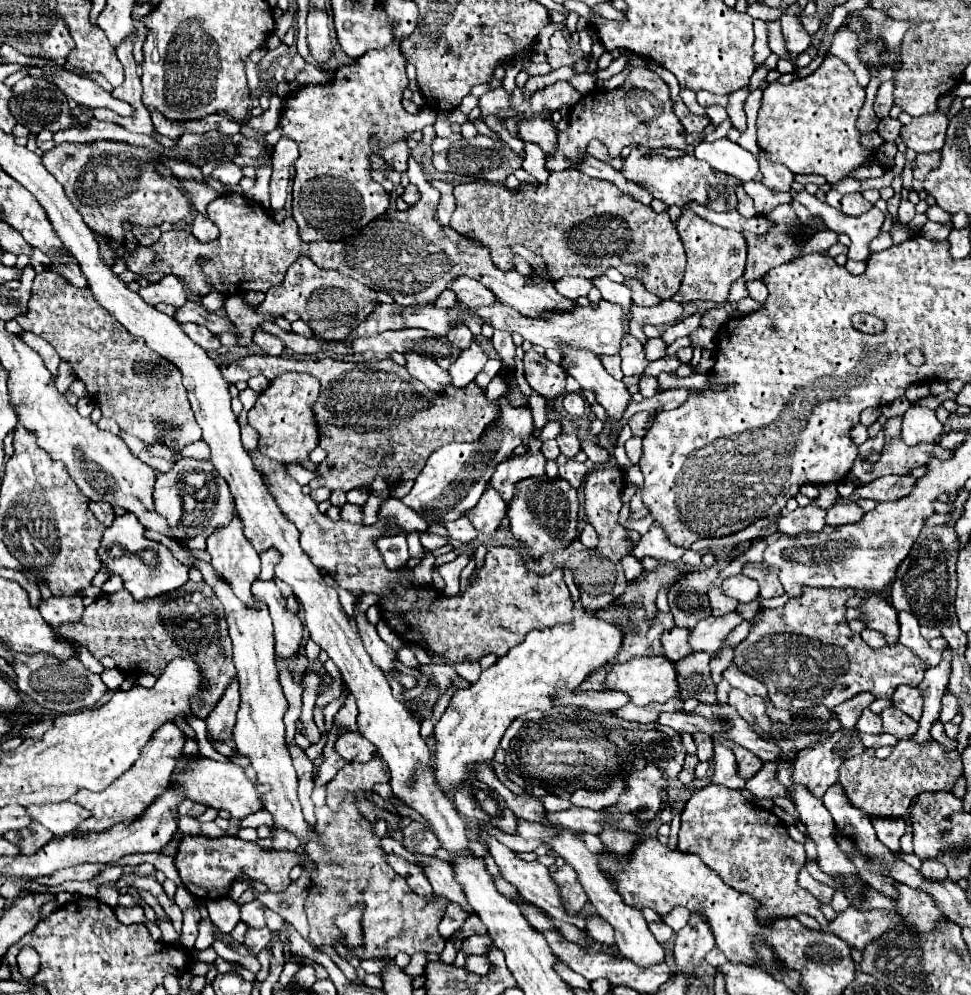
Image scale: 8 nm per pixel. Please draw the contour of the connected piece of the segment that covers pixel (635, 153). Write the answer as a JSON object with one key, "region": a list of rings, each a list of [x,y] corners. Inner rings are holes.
{"region":[[[633,147],[631,153],[627,155],[627,159],[623,161],[621,173],[629,181],[635,181],[641,187],[645,187],[655,199],[661,199],[667,205],[683,205],[687,201],[697,201],[697,203],[707,205],[709,203],[709,193],[707,193],[709,187],[717,189],[719,193],[725,193],[725,189],[729,189],[729,187],[737,189],[741,185],[741,181],[735,179],[733,175],[713,171],[713,167],[707,167],[707,163],[695,159],[695,155],[691,155],[691,153],[677,157],[677,159],[669,159],[661,153],[653,153],[647,159],[645,155],[641,155],[641,151],[637,147]]]}

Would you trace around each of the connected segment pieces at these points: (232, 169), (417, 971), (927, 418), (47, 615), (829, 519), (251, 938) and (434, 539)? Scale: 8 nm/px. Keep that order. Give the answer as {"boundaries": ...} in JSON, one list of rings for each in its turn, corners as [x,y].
{"boundaries":[[[[223,163],[223,165],[219,165],[219,167],[213,169],[211,177],[213,179],[219,179],[225,185],[239,185],[243,173],[241,173],[241,167],[237,167],[235,163],[231,163],[231,165],[229,163]]],[[[415,953],[411,956],[410,963],[403,968],[403,972],[413,978],[423,975],[425,972],[426,963],[426,953]]],[[[911,405],[903,415],[903,427],[901,427],[901,439],[907,445],[915,443],[933,443],[943,433],[943,423],[937,419],[933,409],[927,409],[923,405]]],[[[49,597],[47,601],[39,603],[39,613],[55,629],[65,623],[79,623],[83,611],[85,611],[85,605],[81,597],[71,597],[71,599]]],[[[841,501],[841,503],[835,503],[833,509],[827,513],[825,523],[831,527],[839,527],[847,523],[857,523],[863,515],[865,513],[853,501]]],[[[263,927],[263,929],[249,929],[247,935],[245,935],[245,945],[249,947],[249,951],[253,955],[257,955],[263,947],[267,947],[273,939],[273,931],[269,927]]],[[[431,533],[421,535],[421,545],[423,545],[425,551],[435,551],[435,549],[443,547],[445,543],[447,543],[447,539],[441,537],[441,535],[431,535]]]]}

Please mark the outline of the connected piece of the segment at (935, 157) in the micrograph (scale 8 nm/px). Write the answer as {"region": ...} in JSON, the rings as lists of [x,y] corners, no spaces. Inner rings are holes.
{"region":[[[939,151],[921,153],[921,155],[917,155],[915,161],[917,161],[917,165],[915,165],[915,171],[913,171],[913,189],[923,191],[923,181],[931,171],[937,169],[937,165],[941,161],[941,153]]]}

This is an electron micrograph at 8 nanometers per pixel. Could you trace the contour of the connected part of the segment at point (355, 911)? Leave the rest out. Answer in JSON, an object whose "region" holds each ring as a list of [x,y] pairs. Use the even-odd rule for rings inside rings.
{"region":[[[353,905],[349,907],[343,915],[335,917],[335,925],[345,937],[345,945],[349,949],[361,949],[363,947],[363,927],[361,927],[361,917],[363,917],[363,907]]]}

